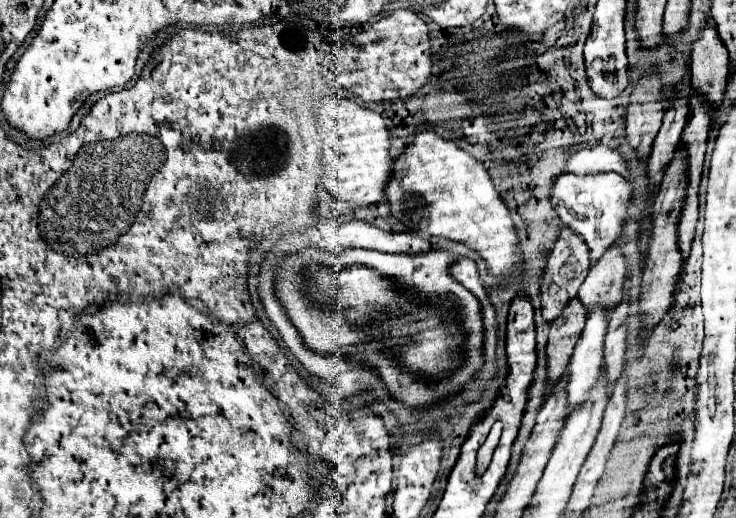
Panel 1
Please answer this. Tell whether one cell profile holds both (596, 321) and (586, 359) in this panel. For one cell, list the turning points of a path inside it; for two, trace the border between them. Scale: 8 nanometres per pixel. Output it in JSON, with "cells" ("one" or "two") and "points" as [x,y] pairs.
{"cells":"one","points":[[590,340]]}

